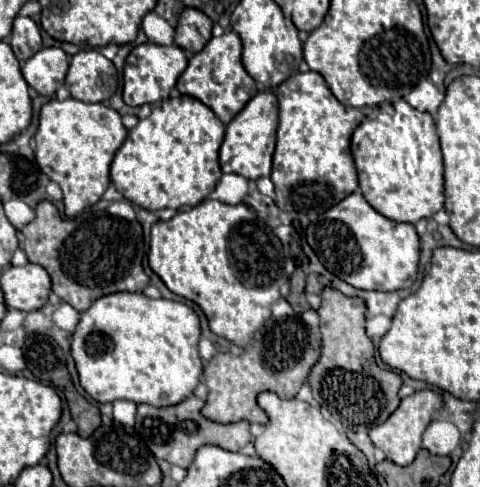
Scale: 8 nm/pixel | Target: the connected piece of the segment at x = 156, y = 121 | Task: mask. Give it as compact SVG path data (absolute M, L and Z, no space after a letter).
M185 95L177 99L165 99L157 107L153 107L147 119L141 119L139 125L129 131L125 143L119 147L111 163L111 181L125 199L147 211L157 211L165 207L181 209L187 205L193 207L211 195L211 191L215 189L221 177L219 147L223 135L225 135L225 125L201 101Z

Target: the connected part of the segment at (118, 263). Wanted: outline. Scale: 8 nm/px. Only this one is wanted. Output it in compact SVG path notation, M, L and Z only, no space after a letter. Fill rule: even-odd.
M39 201L35 207L35 213L37 213L35 219L21 229L25 237L23 251L31 263L41 265L49 273L53 293L57 293L65 303L69 303L77 311L83 313L85 309L89 309L89 305L97 297L119 293L119 291L131 291L131 293L143 291L149 285L149 277L143 271L143 255L145 255L143 231L137 221L125 221L97 207L89 207L73 219L63 219L57 207L49 201Z

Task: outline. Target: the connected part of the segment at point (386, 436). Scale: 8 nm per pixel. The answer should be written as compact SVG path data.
M431 389L425 391L417 391L411 397L401 399L399 407L389 415L387 421L383 421L381 425L375 425L373 429L369 429L369 437L373 441L375 447L379 447L385 457L389 461L393 461L395 465L409 465L413 463L417 451L421 449L421 433L425 431L425 427L429 425L433 413L441 407L441 395L437 395Z

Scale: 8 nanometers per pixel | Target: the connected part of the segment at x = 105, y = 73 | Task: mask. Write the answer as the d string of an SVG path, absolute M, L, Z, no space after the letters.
M83 49L71 57L65 87L79 101L107 101L117 89L117 71L113 81L113 63L97 49Z

